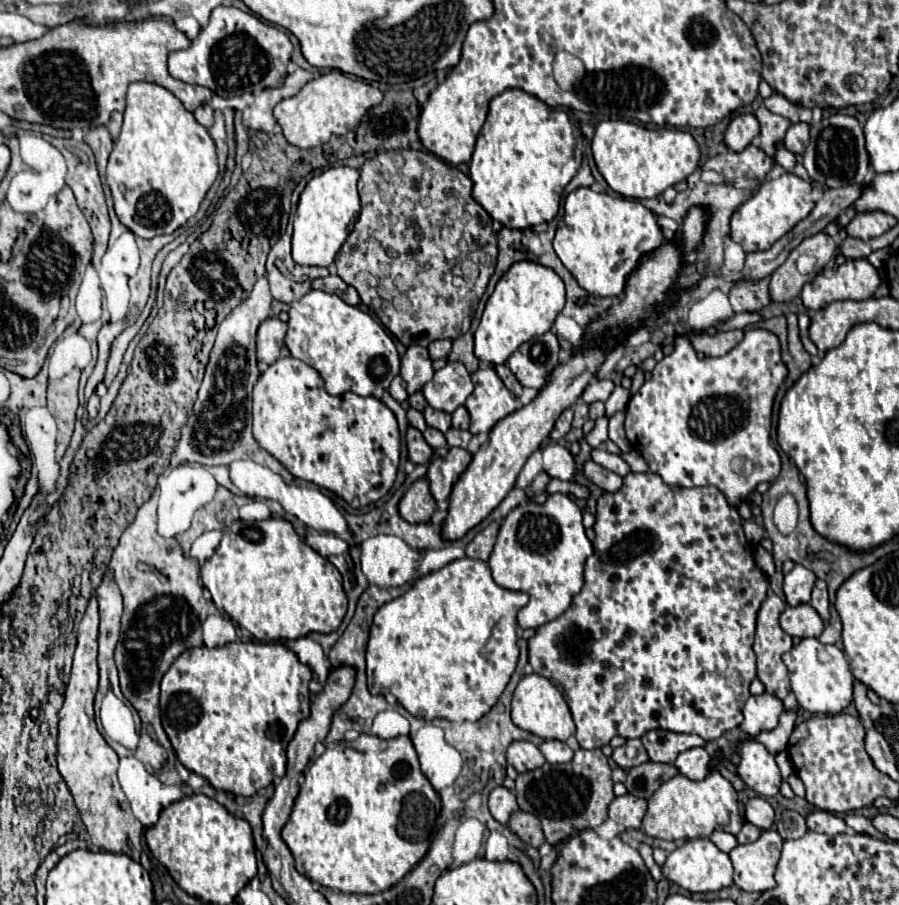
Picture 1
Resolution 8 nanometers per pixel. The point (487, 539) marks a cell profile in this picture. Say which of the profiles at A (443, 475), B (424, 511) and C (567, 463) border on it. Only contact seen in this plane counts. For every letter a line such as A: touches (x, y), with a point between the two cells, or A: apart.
A: apart
B: apart
C: apart

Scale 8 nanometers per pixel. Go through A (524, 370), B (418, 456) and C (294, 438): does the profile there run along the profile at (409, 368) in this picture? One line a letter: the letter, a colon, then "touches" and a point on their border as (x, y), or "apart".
A: apart
B: apart
C: apart

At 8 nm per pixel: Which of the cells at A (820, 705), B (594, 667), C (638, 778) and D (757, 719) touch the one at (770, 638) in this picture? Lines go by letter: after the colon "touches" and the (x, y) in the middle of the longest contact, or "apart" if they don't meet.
A: touches (787, 668)
B: touches (754, 635)
C: apart
D: touches (774, 695)

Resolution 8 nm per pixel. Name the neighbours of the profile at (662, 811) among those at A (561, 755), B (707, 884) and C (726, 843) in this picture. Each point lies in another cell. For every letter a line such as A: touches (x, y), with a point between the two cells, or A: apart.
A: apart
B: touches (697, 837)
C: touches (722, 830)

